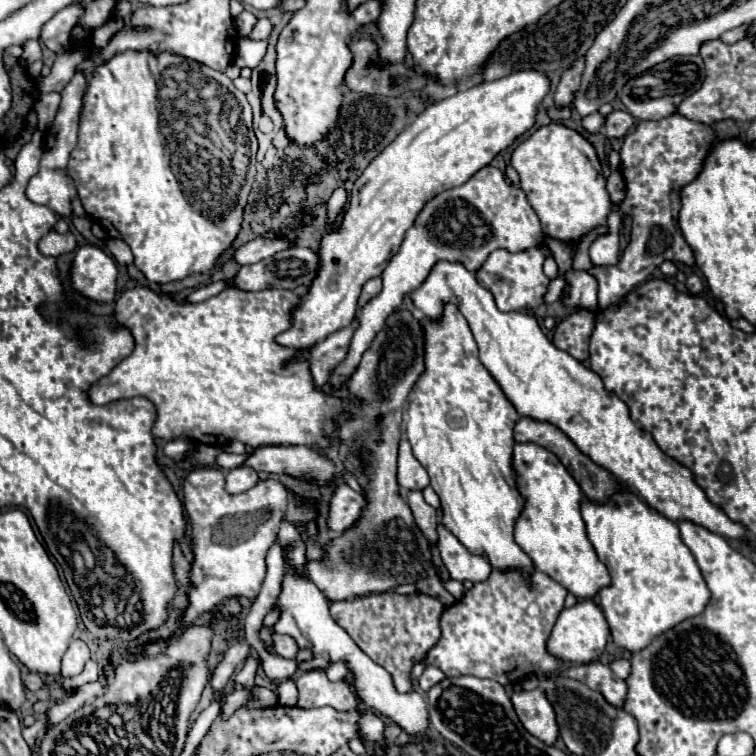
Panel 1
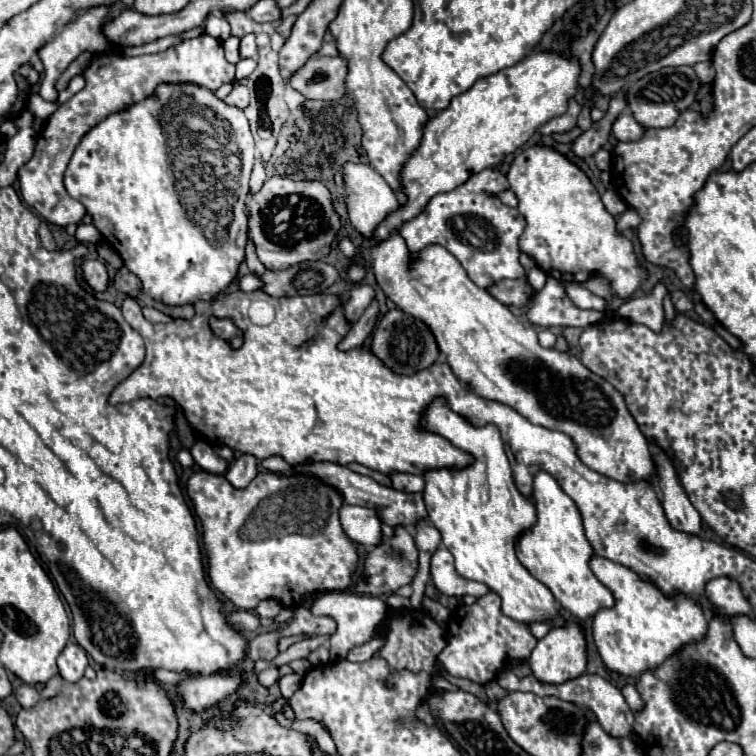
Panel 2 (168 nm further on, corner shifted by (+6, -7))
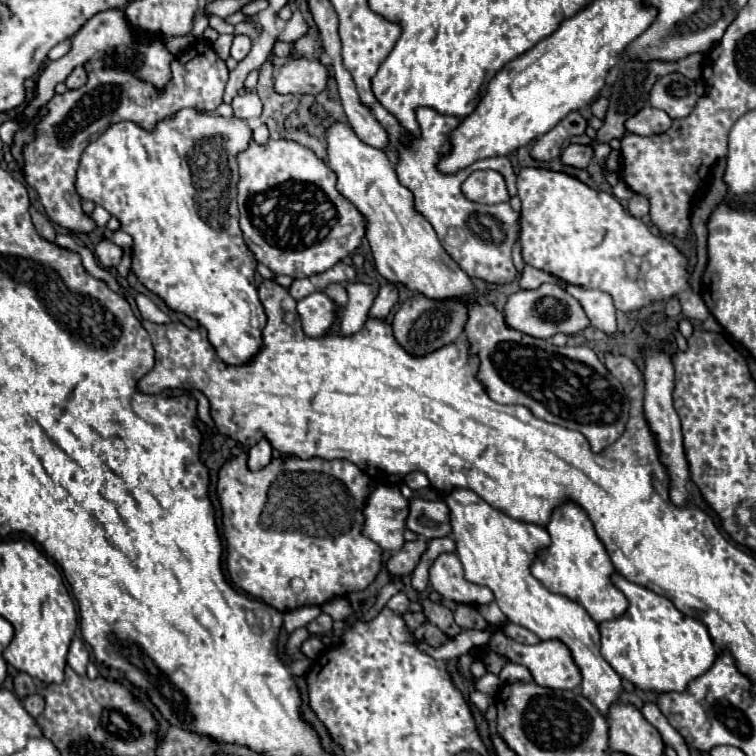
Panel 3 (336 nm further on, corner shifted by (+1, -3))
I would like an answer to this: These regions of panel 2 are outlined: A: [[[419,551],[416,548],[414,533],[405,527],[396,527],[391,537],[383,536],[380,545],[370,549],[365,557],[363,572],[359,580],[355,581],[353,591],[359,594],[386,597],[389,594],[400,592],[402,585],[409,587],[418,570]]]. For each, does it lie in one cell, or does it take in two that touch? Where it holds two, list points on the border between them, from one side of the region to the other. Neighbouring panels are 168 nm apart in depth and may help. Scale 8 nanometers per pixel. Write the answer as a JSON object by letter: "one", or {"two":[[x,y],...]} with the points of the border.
{"A":"one"}

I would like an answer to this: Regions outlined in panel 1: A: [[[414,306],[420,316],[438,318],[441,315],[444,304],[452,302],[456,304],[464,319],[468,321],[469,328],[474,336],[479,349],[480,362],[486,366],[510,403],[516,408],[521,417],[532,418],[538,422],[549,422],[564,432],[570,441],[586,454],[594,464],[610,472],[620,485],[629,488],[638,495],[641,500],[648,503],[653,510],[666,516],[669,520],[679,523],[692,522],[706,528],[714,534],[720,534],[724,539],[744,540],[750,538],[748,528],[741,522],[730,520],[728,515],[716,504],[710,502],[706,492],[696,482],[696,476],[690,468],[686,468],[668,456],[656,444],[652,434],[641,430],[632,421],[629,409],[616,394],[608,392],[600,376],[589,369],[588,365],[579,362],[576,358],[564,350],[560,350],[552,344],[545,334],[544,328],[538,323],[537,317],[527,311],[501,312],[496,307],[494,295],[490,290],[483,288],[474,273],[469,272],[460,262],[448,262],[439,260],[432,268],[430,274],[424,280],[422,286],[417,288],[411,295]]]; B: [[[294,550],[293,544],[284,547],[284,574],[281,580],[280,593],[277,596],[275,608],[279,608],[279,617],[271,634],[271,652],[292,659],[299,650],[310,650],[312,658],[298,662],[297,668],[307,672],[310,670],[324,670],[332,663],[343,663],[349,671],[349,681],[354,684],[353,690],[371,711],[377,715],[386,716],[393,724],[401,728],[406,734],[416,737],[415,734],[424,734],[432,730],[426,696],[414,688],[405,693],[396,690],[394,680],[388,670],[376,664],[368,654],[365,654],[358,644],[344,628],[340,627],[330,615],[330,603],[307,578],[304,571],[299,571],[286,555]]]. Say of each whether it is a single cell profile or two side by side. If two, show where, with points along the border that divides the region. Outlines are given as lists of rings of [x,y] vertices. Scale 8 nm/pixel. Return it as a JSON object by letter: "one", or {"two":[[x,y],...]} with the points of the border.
{"A":"one","B":{"two":[[273,633],[287,635],[294,642],[298,650]]}}

